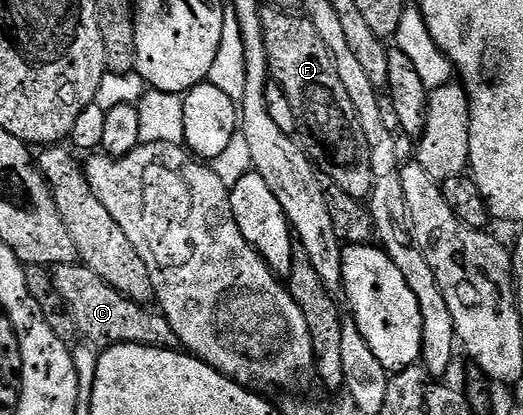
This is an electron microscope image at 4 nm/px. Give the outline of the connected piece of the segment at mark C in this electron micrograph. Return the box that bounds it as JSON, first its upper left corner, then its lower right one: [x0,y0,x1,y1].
[50,263,178,349]

